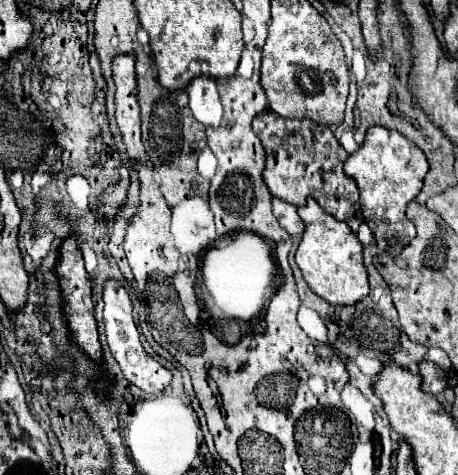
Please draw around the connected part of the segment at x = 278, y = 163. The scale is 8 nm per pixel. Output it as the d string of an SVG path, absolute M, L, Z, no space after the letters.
M265 110L255 116L253 132L267 152L263 180L275 198L291 202L293 206L303 206L305 198L313 196L329 216L347 222L349 228L357 232L363 222L359 212L359 190L343 170L347 152L337 142L331 128L315 124L313 120L283 120L275 116L275 112Z

